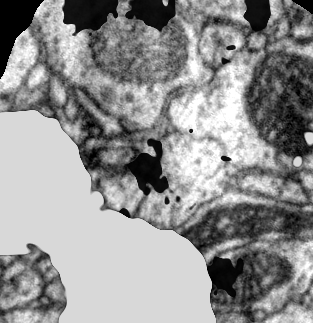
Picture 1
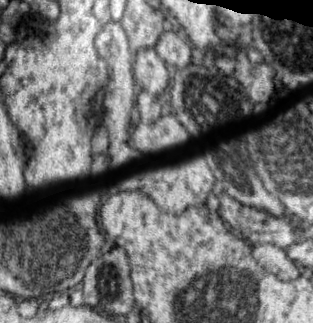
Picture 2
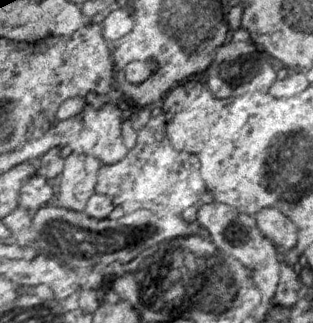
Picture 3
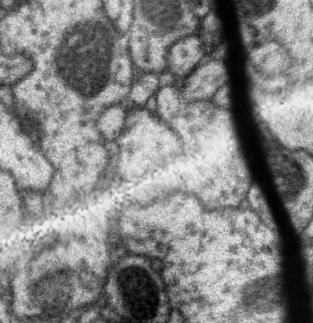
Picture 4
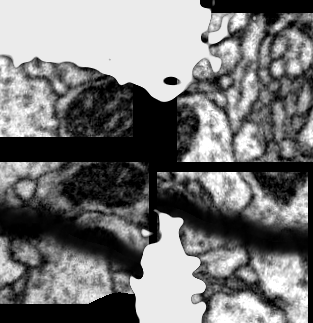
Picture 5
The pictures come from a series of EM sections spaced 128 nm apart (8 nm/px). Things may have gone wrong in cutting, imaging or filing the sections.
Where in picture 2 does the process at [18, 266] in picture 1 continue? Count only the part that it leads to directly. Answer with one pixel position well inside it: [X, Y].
[116, 1]

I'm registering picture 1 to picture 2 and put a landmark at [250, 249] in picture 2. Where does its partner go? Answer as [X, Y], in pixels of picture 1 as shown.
[288, 175]

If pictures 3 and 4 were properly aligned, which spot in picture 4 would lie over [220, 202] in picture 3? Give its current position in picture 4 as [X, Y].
[254, 214]

